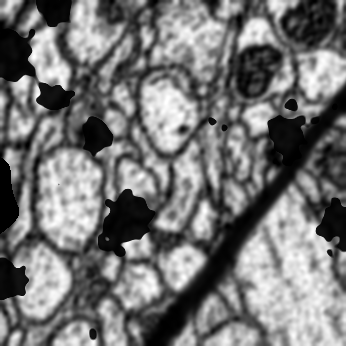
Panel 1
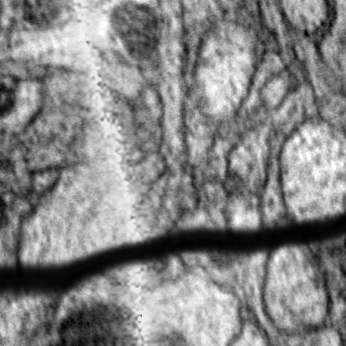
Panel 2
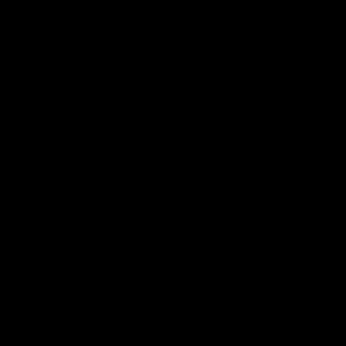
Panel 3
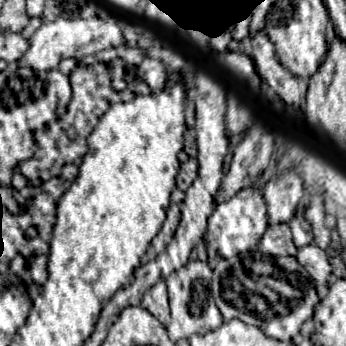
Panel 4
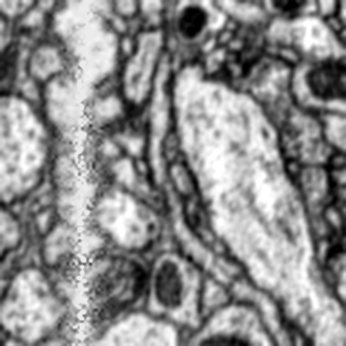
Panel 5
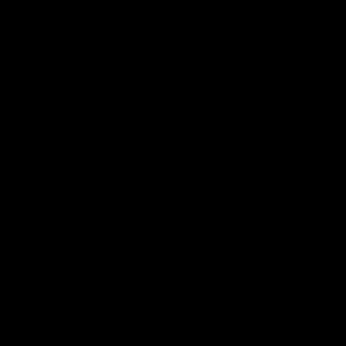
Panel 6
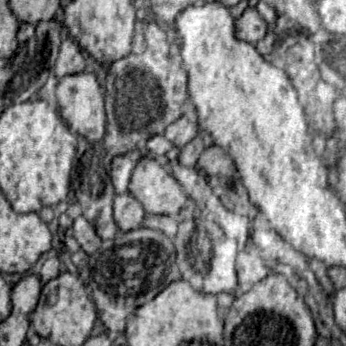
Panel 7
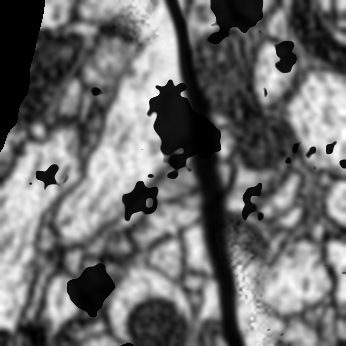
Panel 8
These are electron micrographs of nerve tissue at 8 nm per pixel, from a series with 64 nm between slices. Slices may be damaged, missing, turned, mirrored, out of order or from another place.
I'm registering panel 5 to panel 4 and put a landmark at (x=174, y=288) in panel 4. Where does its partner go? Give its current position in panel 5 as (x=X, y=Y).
(x=195, y=284)

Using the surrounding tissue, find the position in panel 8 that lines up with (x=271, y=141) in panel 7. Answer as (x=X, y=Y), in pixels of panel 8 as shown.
(x=137, y=131)

